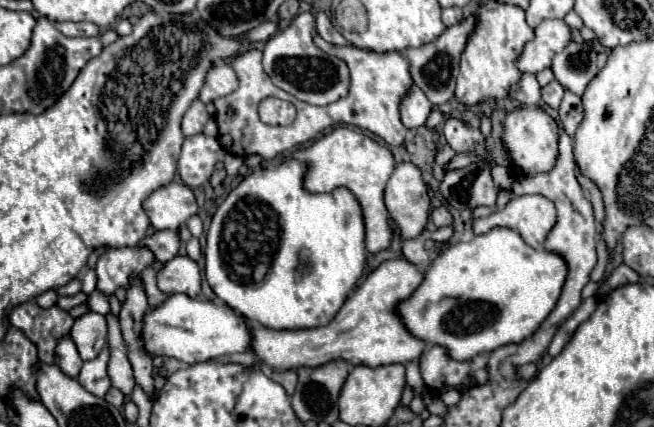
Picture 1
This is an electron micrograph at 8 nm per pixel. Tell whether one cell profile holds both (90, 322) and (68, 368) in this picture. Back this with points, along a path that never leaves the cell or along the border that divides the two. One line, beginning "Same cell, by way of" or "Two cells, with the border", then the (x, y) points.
Two cells, with the border (69, 335), (72, 337), (72, 340), (74, 340), (74, 344), (76, 344), (76, 348), (80, 353), (80, 358), (82, 358), (83, 361), (85, 361)

